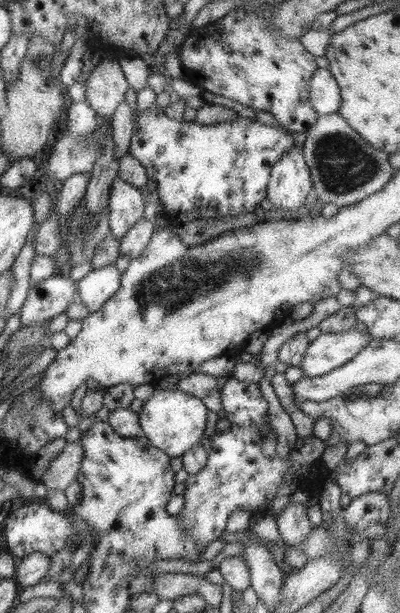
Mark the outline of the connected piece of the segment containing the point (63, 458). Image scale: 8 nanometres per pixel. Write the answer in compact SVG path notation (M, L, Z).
M80 441L67 442L61 454L51 461L41 483L47 486L48 490L64 491L67 489L80 476L81 461L84 460L83 453L84 449Z

